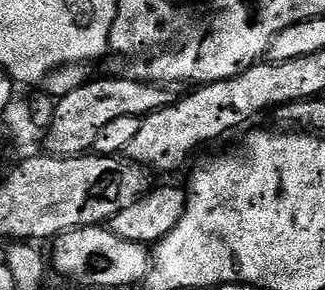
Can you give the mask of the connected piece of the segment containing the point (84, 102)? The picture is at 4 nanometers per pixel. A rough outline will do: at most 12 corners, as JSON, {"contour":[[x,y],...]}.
{"contour":[[88,79],[58,97],[53,156],[90,153],[108,122],[173,103],[144,80]]}

